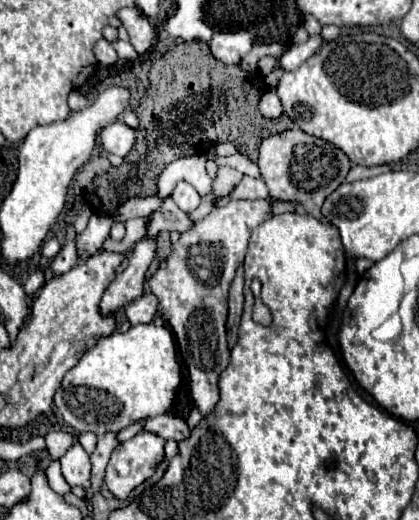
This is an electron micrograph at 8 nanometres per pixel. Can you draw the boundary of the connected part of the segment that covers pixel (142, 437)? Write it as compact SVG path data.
M139 432L131 440L119 444L109 460L105 484L113 496L125 500L129 492L147 480L155 466L165 458L165 440L151 432Z

